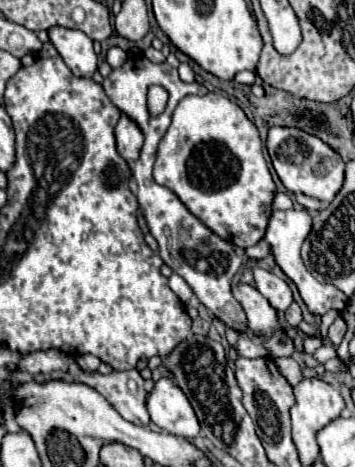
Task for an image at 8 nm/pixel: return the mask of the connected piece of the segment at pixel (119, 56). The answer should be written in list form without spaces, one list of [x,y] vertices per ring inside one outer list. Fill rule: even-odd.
[[[112,47],[110,51],[108,51],[108,55],[106,55],[106,61],[110,63],[110,67],[112,69],[116,69],[116,67],[120,67],[124,61],[126,61],[126,51],[122,51],[120,47]]]

